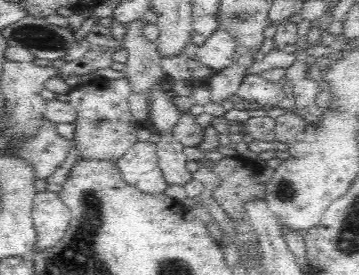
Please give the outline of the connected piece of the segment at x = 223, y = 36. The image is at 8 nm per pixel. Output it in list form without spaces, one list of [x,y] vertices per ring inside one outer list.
[[[219,29],[199,46],[197,60],[214,72],[224,70],[234,60],[235,42],[233,36]]]

